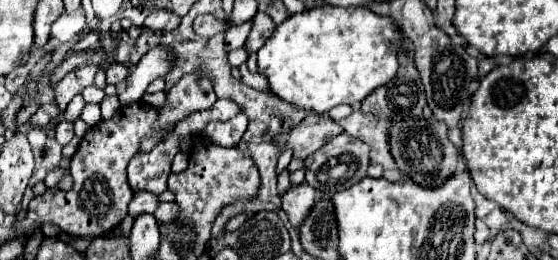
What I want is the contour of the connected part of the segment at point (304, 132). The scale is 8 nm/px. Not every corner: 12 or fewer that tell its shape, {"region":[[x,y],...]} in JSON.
{"region":[[309,113],[275,145],[305,159],[335,135],[341,125]]}

